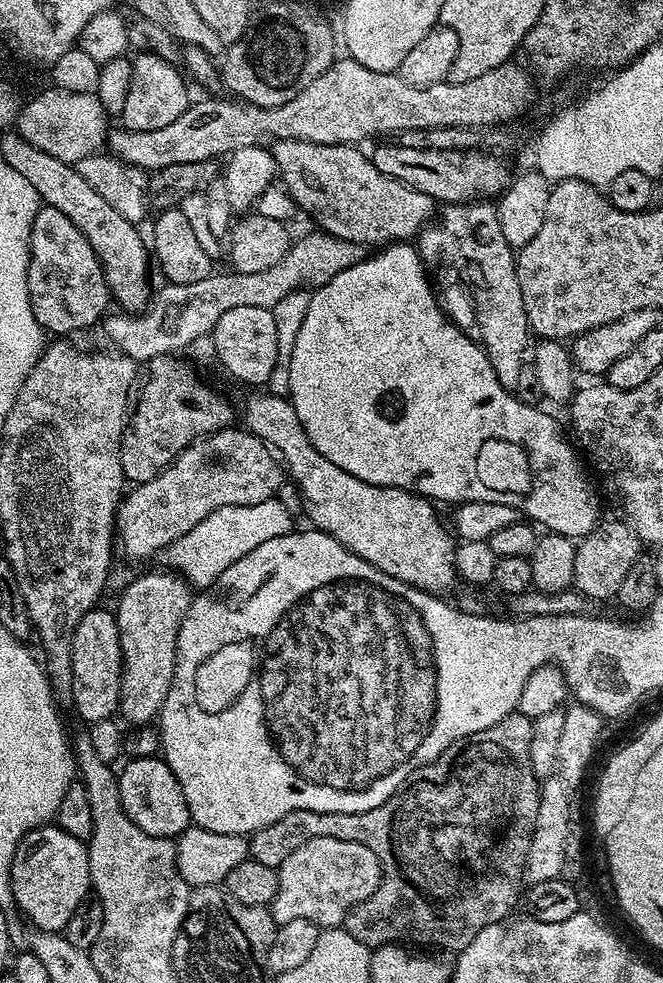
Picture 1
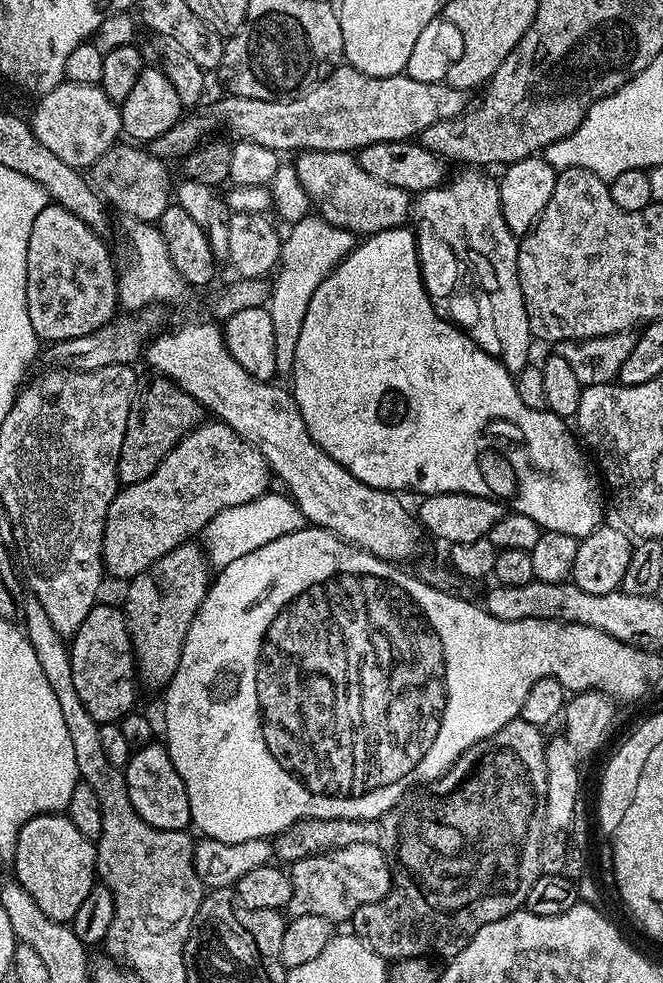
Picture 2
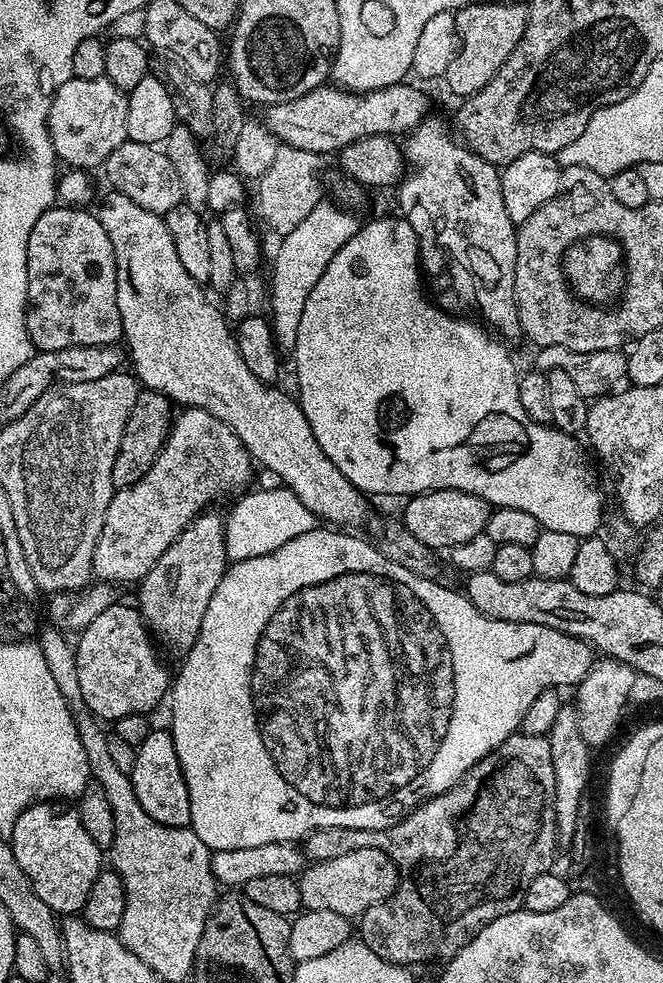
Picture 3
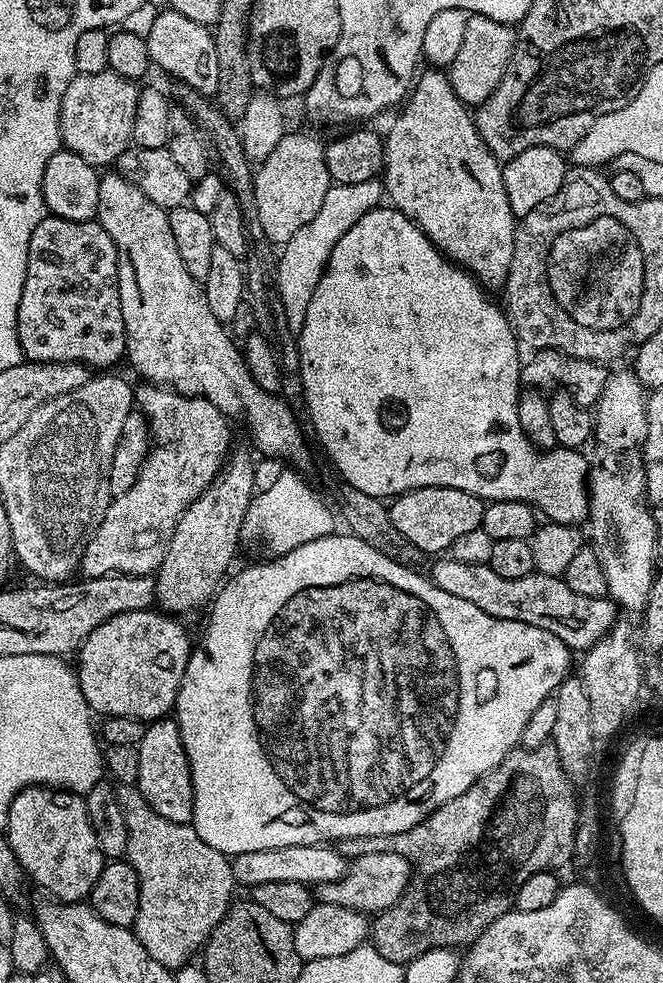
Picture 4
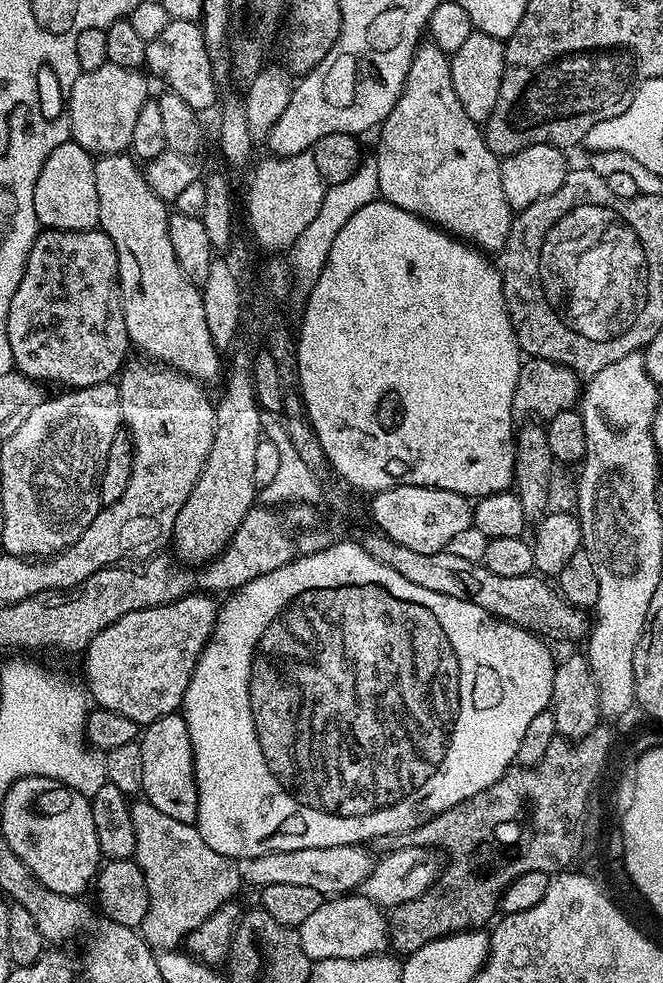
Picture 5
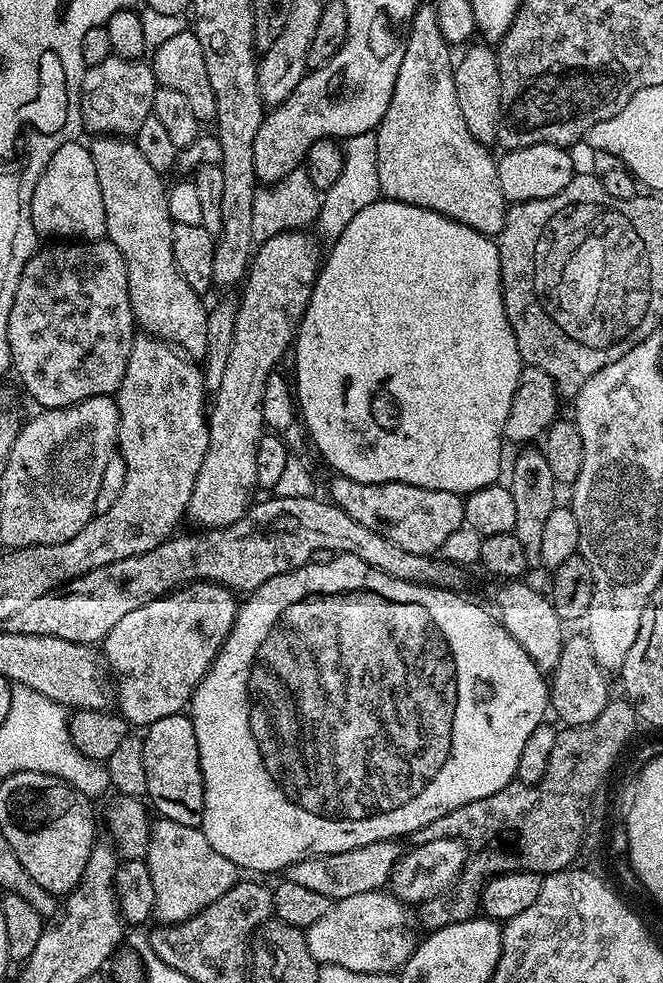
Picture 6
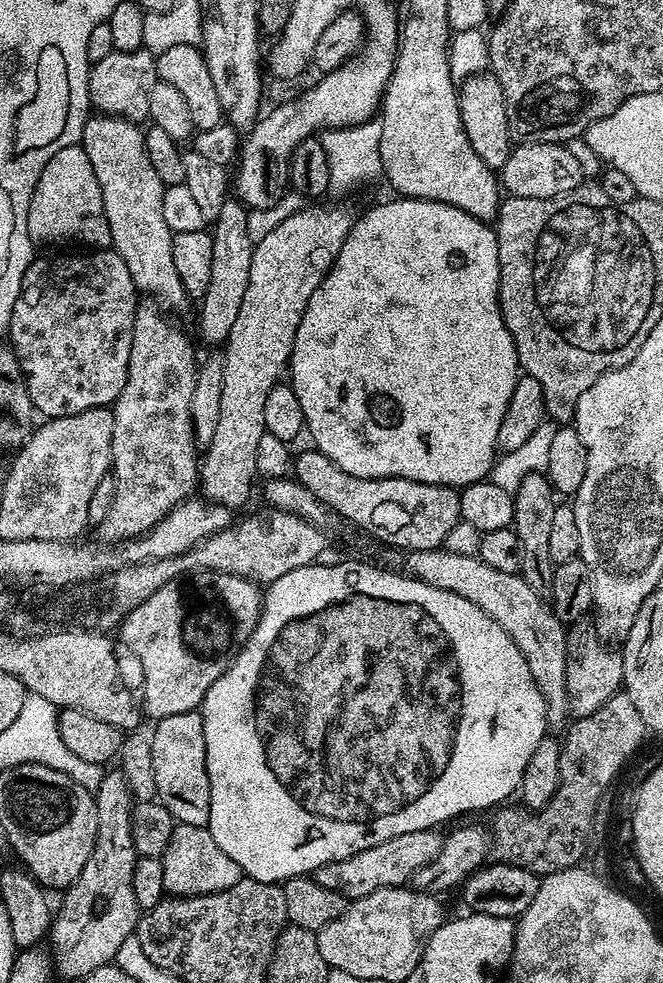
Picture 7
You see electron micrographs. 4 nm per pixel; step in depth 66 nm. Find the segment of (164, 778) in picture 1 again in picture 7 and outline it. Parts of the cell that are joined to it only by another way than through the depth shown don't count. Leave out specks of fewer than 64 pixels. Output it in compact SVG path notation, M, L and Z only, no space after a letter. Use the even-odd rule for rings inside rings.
M199 711L170 714L155 721L151 729L152 753L154 754L154 786L156 800L170 810L176 824L207 828L210 822L210 778L206 774L206 738L202 734L202 718Z

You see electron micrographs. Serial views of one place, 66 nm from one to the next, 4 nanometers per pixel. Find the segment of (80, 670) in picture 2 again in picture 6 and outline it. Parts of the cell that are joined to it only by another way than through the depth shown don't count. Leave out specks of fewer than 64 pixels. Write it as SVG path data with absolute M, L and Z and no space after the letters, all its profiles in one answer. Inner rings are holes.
M198 580L126 614L126 618L122 618L122 622L118 622L102 642L102 656L107 667L120 675L120 681L114 684L115 699L116 696L120 699L119 715L132 726L147 726L158 722L158 718L181 715L220 653L220 647L234 626L237 611L238 596L231 588L223 588L209 580Z

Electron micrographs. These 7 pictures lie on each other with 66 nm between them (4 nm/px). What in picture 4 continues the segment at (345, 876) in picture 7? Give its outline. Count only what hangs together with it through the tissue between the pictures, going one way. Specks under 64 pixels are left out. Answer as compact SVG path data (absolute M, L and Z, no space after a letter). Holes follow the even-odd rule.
M327 843L306 846L278 846L274 850L250 850L231 857L232 877L244 890L262 886L262 882L302 882L309 886L334 882L348 871L349 861L335 846Z

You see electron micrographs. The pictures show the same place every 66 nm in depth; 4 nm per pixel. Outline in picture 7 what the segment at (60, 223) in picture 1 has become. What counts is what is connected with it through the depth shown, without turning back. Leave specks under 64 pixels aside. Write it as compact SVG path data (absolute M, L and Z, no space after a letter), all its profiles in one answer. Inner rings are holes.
M84 250L81 256L44 256L33 259L32 264L24 272L22 286L18 290L18 298L14 302L14 310L10 314L7 339L16 352L20 369L24 371L24 381L30 394L30 402L41 417L69 416L82 414L91 408L107 408L116 403L118 394L122 394L122 386L126 386L126 370L130 366L130 342L134 334L134 318L138 293L134 286L134 278L130 278L130 270L126 270L126 262L114 250Z

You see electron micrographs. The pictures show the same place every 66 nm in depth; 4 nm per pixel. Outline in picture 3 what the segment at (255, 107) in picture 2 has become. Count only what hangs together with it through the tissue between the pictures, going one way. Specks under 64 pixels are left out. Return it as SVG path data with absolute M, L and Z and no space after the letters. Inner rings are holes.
M409 82L386 86L373 92L349 92L339 86L321 86L290 102L269 104L263 109L262 123L281 144L317 154L339 154L350 142L367 136L399 137L407 134L429 115L428 96Z

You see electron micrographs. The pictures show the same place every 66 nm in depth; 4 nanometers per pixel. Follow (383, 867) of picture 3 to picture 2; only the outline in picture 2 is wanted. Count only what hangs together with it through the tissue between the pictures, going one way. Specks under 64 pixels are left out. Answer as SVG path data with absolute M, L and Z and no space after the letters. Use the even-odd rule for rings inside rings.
M351 844L333 852L307 856L291 865L292 889L286 912L289 917L318 914L333 922L351 921L358 906L386 898L392 889L392 871L388 860L373 844Z

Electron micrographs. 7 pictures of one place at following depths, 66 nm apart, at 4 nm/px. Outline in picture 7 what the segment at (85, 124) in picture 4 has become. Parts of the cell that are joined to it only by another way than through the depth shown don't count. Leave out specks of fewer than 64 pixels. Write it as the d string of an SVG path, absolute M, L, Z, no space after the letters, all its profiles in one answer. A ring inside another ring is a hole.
M147 50L138 52L112 51L102 62L91 65L88 74L88 102L97 113L122 116L133 122L148 120L150 90L157 82L156 56Z

